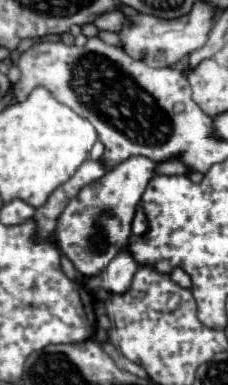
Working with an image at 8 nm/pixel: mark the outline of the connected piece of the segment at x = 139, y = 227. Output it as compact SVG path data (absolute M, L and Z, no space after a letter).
M141 206L137 208L135 218L133 218L133 232L135 232L137 236L147 232L147 218L145 218L145 214L143 214L143 208L141 208Z

